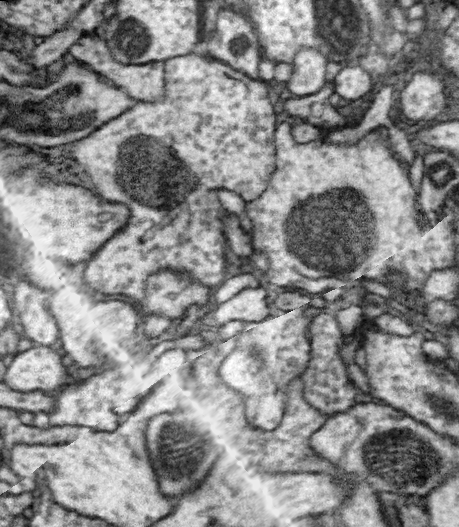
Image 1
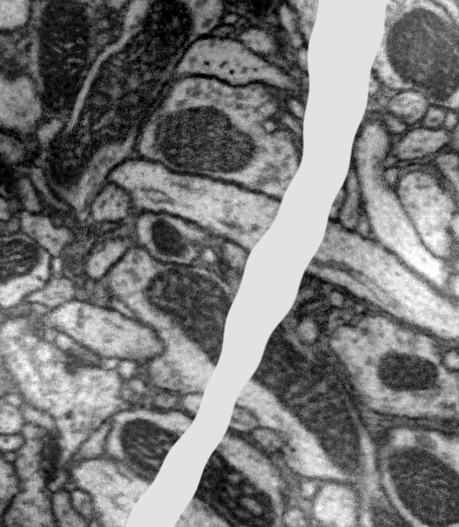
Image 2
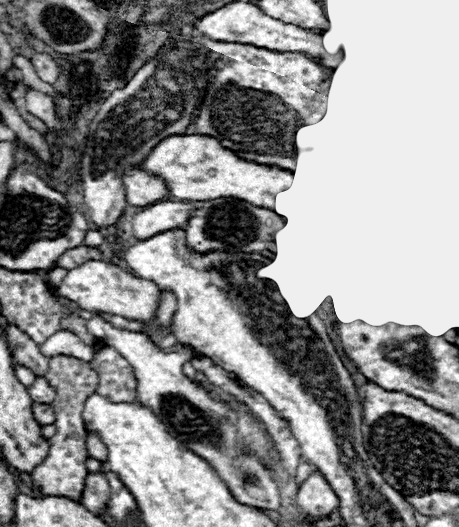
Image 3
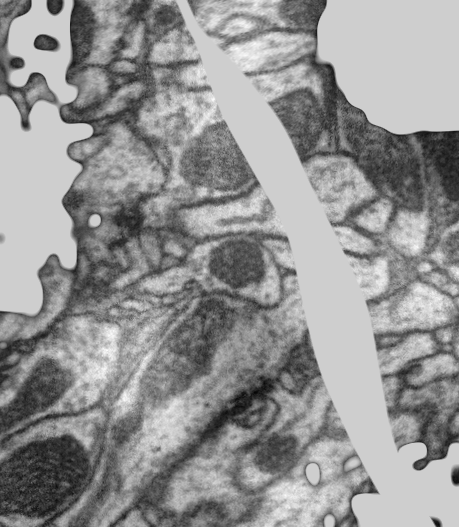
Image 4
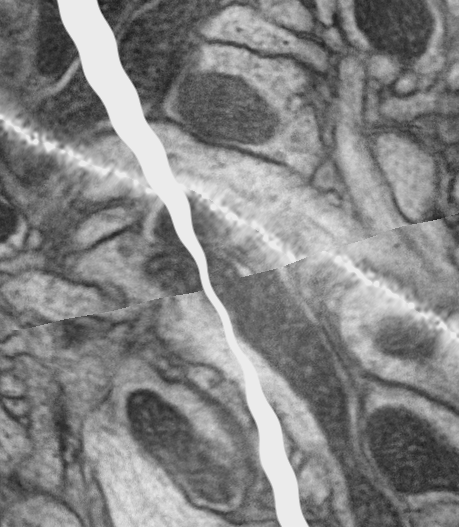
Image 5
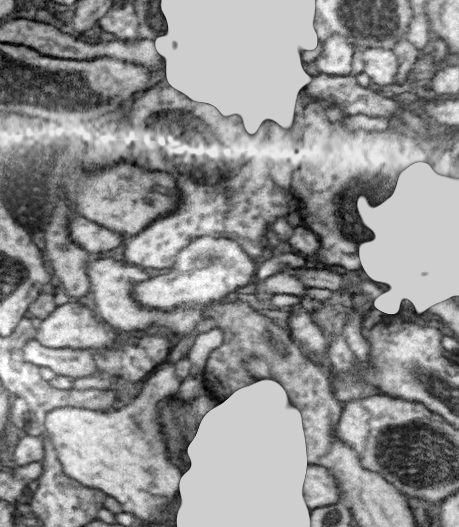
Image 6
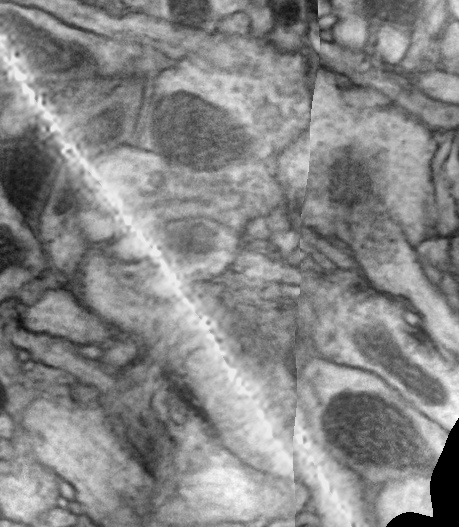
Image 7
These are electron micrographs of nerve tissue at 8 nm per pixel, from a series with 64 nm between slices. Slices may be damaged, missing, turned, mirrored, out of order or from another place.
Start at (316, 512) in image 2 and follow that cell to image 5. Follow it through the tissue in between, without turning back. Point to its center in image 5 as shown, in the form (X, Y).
(311, 484)

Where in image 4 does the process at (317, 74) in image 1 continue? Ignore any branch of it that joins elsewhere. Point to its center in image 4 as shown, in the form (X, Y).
(86, 87)

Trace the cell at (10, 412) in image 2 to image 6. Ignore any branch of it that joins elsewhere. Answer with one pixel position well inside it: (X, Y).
(30, 449)

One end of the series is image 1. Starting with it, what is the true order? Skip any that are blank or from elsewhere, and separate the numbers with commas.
1, 6, 7, 4, 3, 5, 2

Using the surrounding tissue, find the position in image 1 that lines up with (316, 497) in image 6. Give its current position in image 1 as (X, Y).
(300, 505)

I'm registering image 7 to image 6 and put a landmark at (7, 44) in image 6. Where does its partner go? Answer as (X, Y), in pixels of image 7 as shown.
(27, 9)

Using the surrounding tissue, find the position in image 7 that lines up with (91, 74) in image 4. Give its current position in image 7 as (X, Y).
(349, 28)

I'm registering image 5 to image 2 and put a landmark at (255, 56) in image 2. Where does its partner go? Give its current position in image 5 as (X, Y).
(285, 30)

